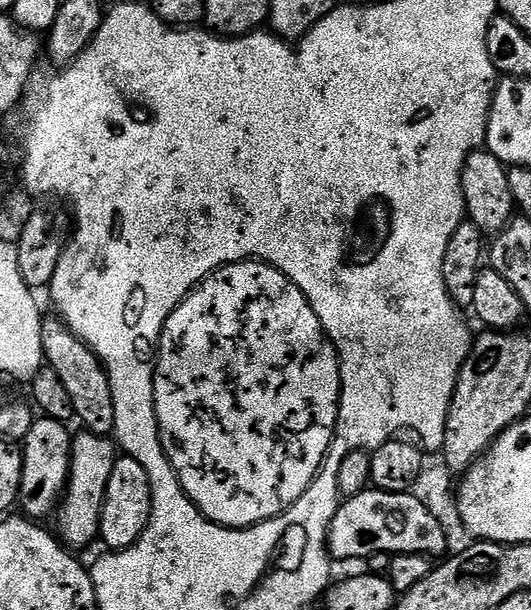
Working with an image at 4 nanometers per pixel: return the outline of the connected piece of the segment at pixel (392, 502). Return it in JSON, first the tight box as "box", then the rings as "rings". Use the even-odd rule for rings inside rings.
{"box":[328,487,448,562],"rings":[[[371,487],[347,498],[344,506],[332,514],[328,526],[328,552],[337,562],[351,557],[366,559],[375,553],[420,553],[423,557],[440,559],[448,553],[446,533],[411,491],[391,493]]]}

